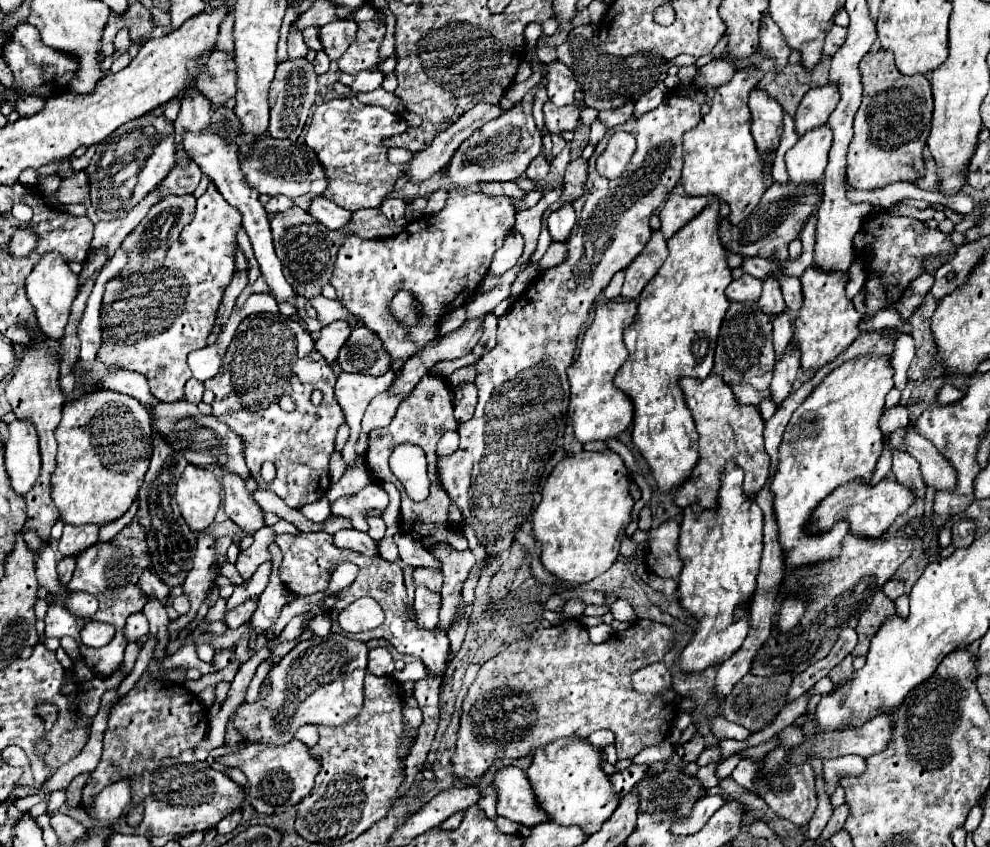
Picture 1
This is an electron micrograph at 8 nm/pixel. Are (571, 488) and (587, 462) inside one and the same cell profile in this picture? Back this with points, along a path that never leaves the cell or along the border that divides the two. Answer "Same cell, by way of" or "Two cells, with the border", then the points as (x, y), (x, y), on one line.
Same cell, by way of (584, 488)

